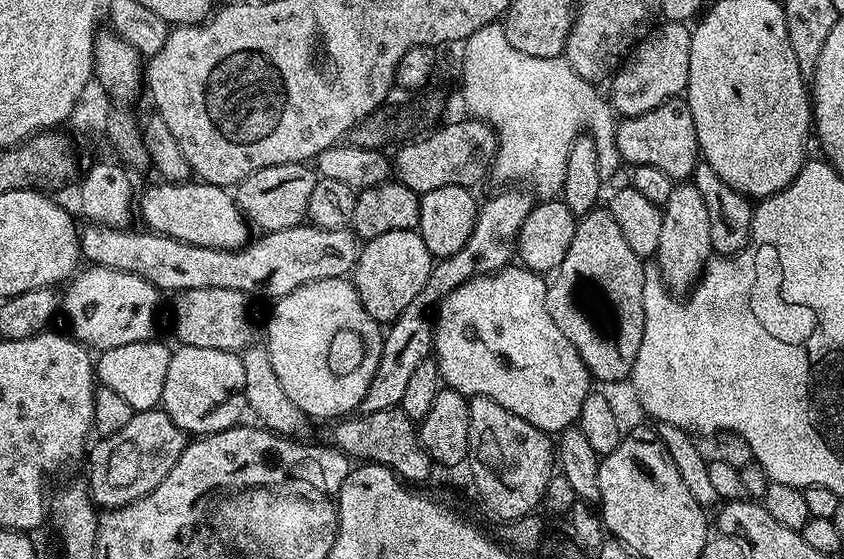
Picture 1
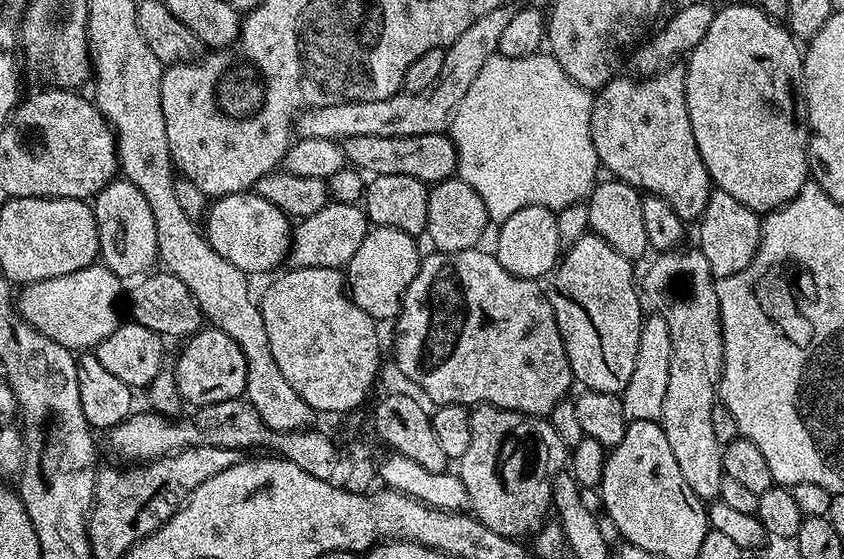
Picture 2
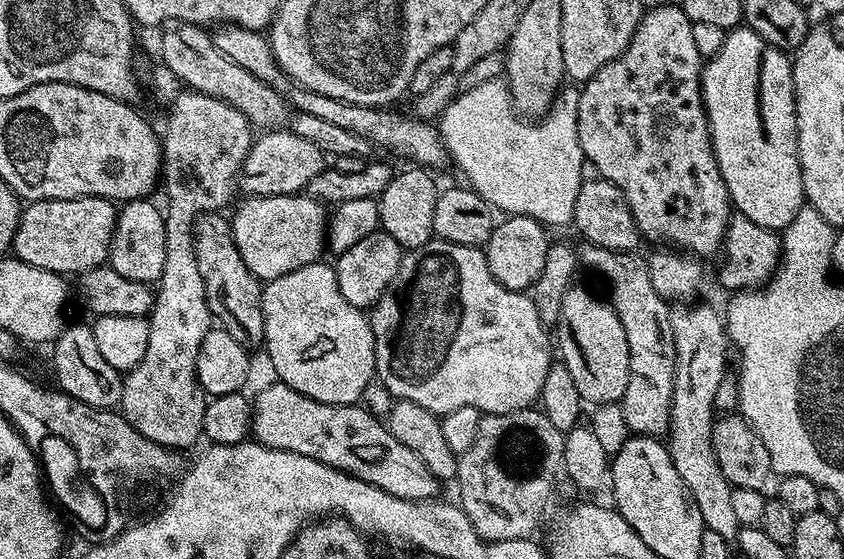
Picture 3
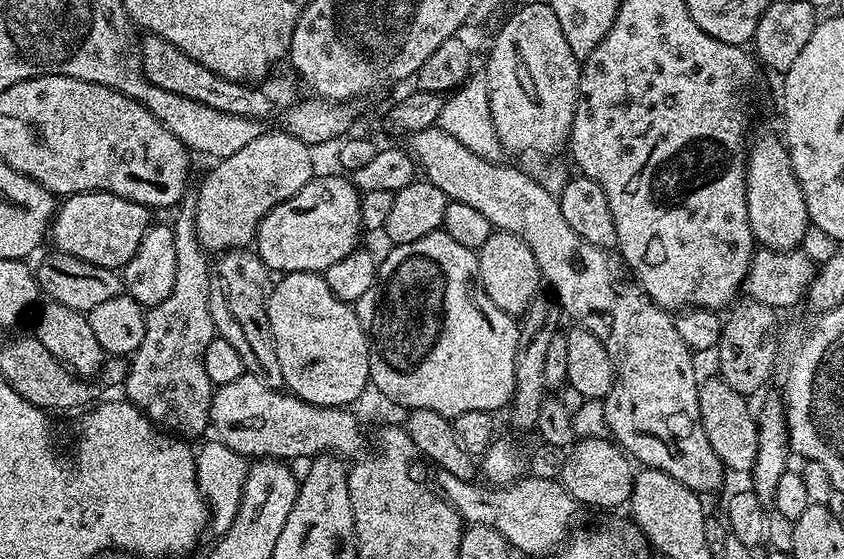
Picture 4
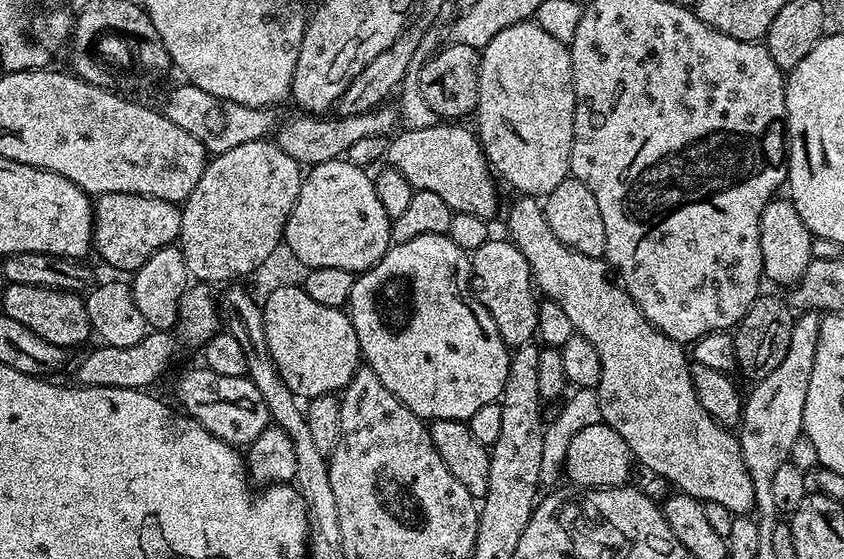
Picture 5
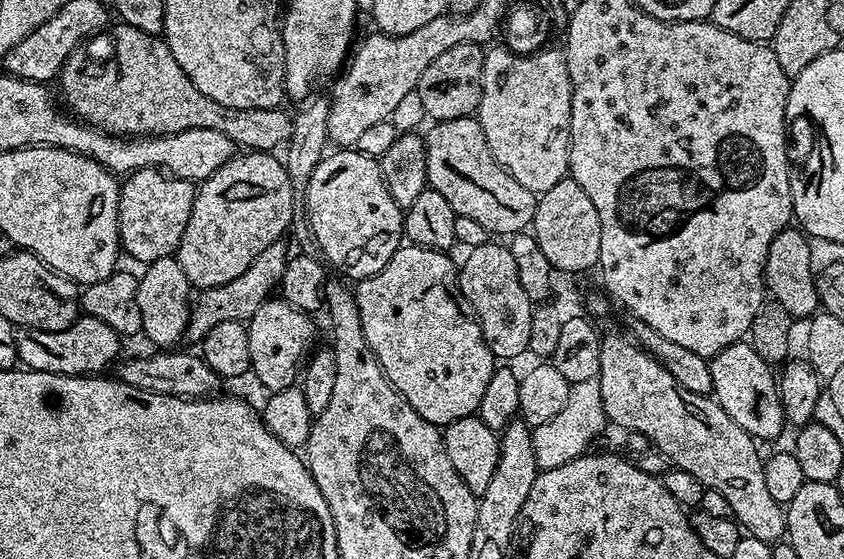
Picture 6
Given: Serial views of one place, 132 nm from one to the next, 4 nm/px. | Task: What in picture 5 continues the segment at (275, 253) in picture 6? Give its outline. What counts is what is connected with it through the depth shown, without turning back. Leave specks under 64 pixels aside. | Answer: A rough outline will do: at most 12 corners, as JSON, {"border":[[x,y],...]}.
{"border":[[209,285],[182,294],[172,330],[100,344],[76,368],[83,387],[151,389],[180,348],[221,331]]}

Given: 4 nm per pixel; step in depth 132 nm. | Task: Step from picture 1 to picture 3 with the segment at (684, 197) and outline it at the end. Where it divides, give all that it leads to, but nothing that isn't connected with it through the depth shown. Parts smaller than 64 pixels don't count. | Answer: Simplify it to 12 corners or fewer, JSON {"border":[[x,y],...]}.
{"border":[[670,316],[676,373],[666,443],[705,528],[742,525],[712,441],[725,317]]}

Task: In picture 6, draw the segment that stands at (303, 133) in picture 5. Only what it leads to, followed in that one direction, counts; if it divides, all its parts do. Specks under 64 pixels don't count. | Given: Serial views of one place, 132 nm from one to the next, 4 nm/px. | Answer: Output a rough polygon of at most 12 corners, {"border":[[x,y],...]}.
{"border":[[117,25],[112,60],[70,54],[58,96],[125,138],[218,130],[275,153],[292,122],[206,98],[160,36]]}

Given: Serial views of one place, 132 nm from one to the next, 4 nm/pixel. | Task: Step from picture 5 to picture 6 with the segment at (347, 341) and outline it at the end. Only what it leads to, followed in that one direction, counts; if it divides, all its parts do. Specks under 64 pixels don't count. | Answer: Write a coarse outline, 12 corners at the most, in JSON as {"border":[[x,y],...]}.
{"border":[[270,298],[247,320],[265,393],[286,390],[316,336],[309,313]]}

